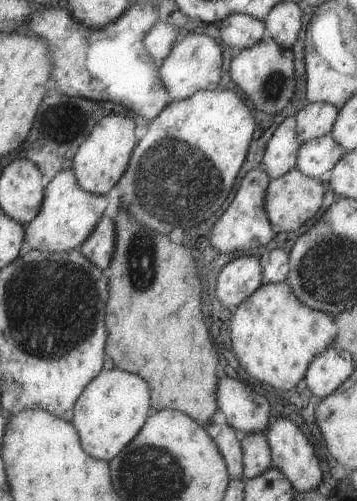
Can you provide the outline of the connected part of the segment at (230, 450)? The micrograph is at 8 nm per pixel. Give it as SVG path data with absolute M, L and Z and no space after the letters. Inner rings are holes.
M213 421L205 429L210 438L216 443L217 449L227 466L229 477L232 480L244 482L241 444L236 438L236 430L228 423L218 424Z

